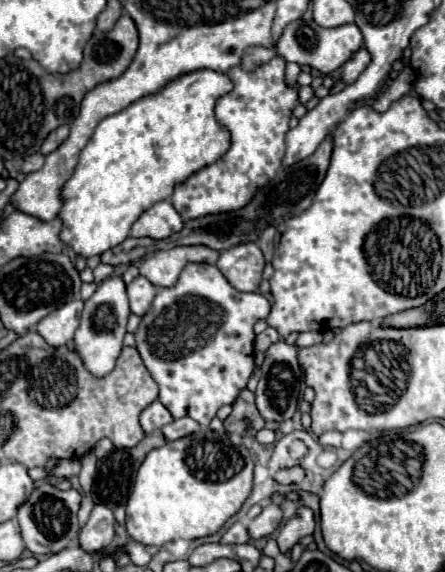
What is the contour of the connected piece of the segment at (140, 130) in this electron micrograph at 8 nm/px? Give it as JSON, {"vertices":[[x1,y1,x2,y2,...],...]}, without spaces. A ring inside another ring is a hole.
{"vertices":[[196,70,172,80,158,94,144,96,122,112,106,116,96,126,90,142,84,146,72,178,62,186,62,208,58,218,64,228,58,234,60,240,84,258,104,254,130,236,130,228,144,208,150,208,160,200,168,200,172,196,172,188,180,184,180,180,186,180,192,172,196,172,196,168,214,164,220,156,224,156,228,150,228,132,216,124,212,108,216,100,226,96,230,90,232,82,226,74]]}

